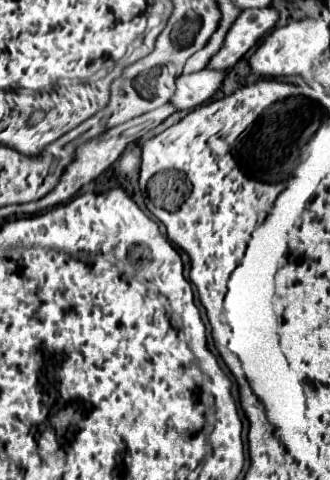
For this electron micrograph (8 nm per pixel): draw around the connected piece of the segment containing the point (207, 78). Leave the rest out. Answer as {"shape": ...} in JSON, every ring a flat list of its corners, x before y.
{"shape":[[200,70,196,74,180,76,176,80,176,96,172,98,172,104,178,110,192,110,200,104,206,104,224,84,228,70]]}

